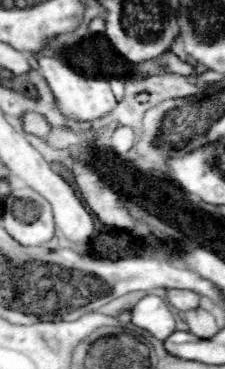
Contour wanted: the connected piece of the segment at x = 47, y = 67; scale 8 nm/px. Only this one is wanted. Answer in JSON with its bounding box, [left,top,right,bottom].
[38,59,116,121]

